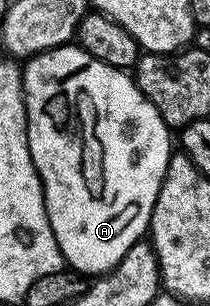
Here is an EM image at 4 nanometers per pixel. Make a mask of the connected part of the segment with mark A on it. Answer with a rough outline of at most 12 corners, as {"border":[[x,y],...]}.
{"border":[[74,42],[22,68],[63,261],[147,235],[171,129]]}

